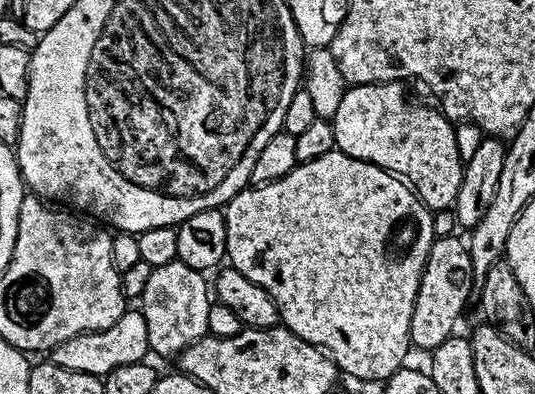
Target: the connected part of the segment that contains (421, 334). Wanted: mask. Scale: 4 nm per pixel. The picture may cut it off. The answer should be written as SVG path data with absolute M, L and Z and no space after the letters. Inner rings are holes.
M461 235L439 236L434 241L426 269L422 271L422 287L416 298L412 314L410 343L415 349L432 350L440 346L449 336L455 335L458 319L470 300L470 291L475 291L474 272L476 266L470 257L470 245Z

